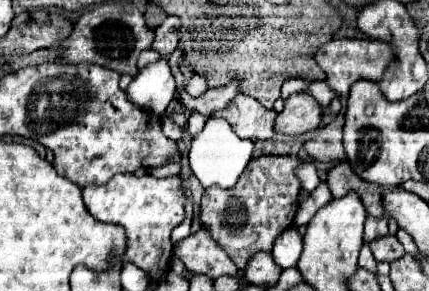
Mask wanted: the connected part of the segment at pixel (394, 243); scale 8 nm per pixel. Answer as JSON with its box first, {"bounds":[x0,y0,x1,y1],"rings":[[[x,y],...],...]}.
{"bounds":[368,234,404,262],"rings":[[[388,234],[388,236],[382,236],[382,238],[376,238],[374,242],[368,244],[374,258],[376,260],[386,260],[386,262],[392,262],[396,258],[400,258],[400,254],[404,254],[404,248],[400,246],[398,238]]]}

